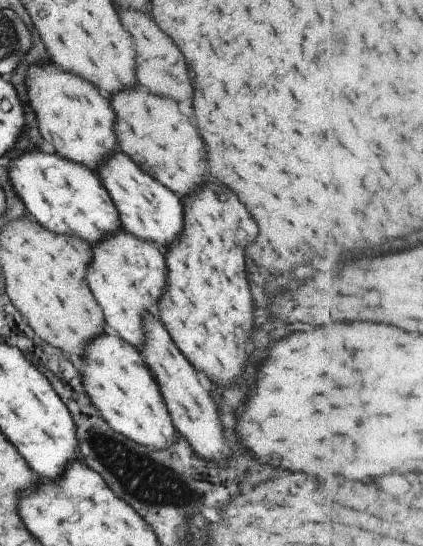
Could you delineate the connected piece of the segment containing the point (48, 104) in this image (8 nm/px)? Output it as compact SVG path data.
M53 65L33 67L27 79L29 101L35 109L41 135L45 137L47 146L69 161L79 165L87 165L91 171L97 171L101 163L117 151L117 135L115 135L115 113L111 103L87 81L81 77L73 77L71 73L57 71Z

